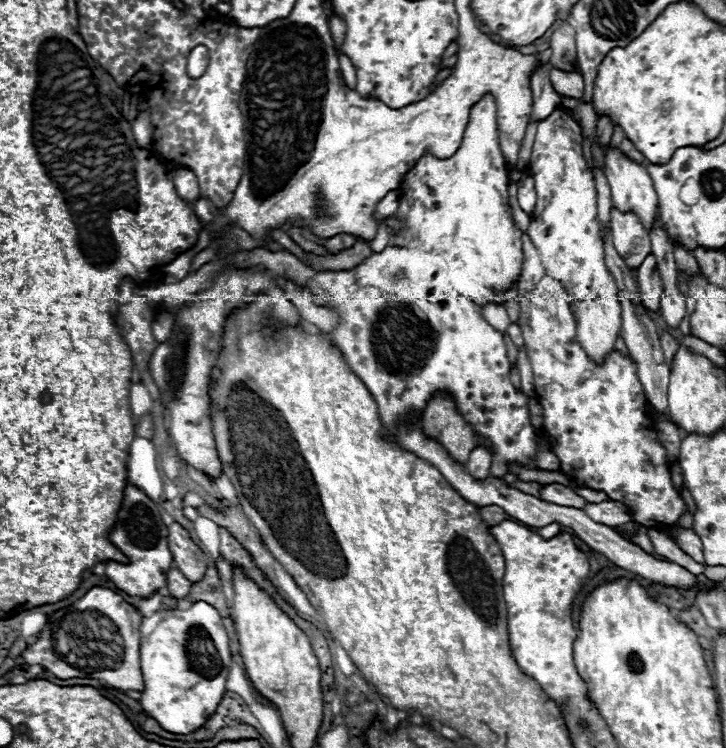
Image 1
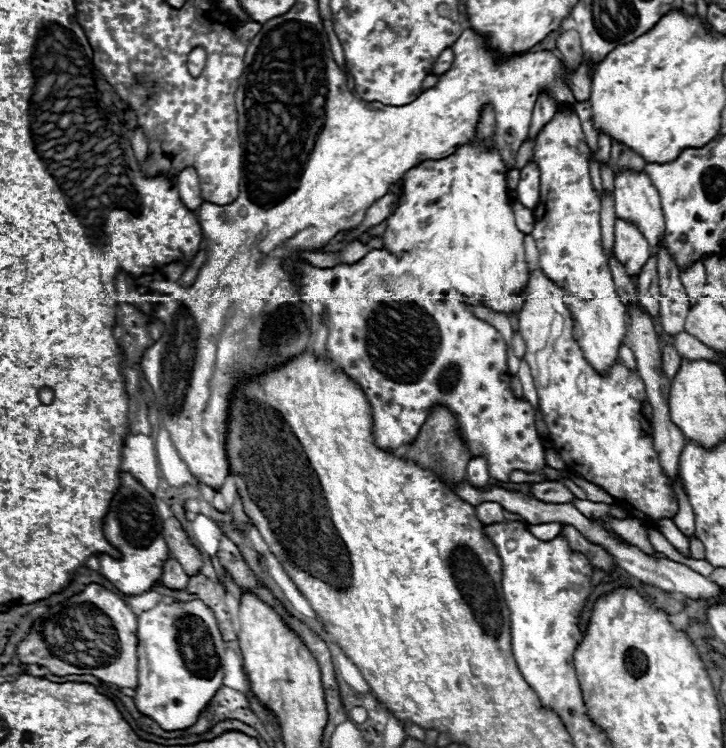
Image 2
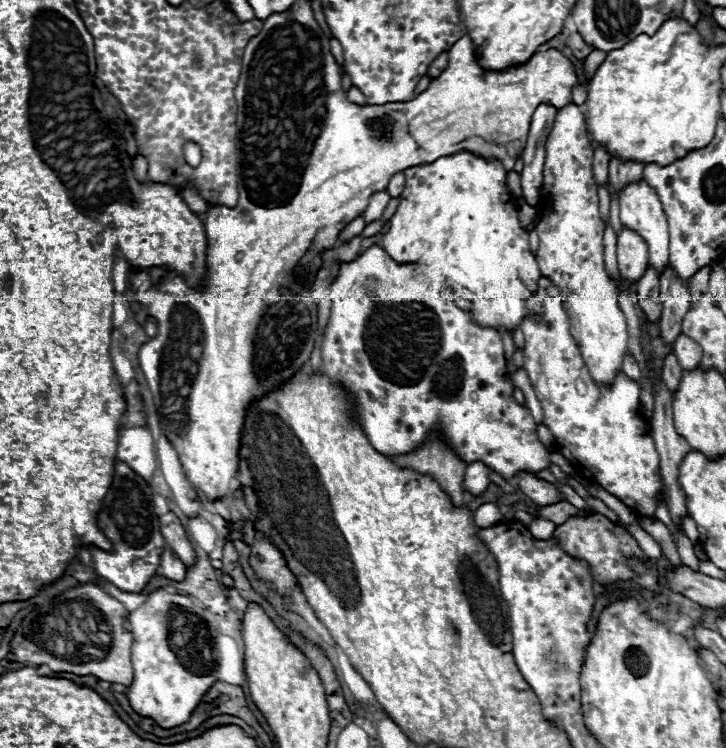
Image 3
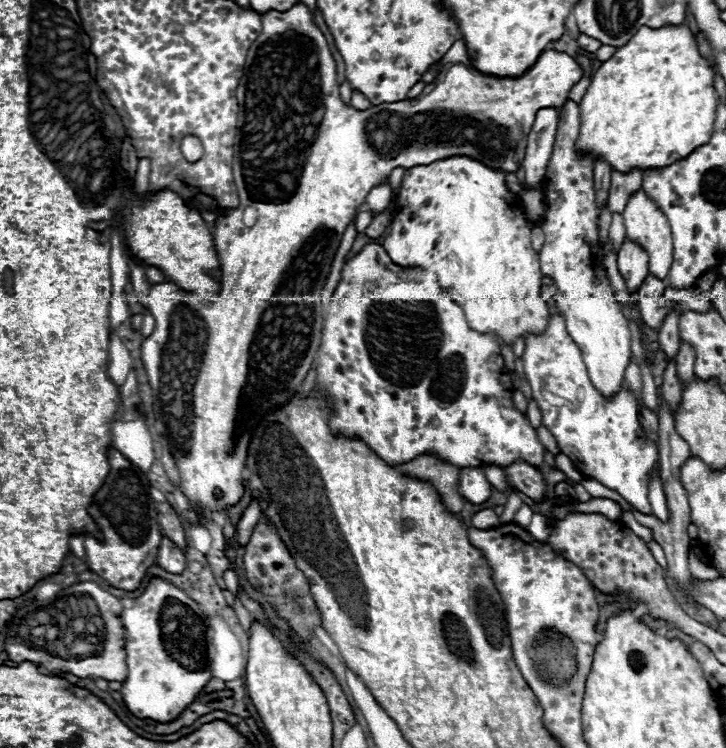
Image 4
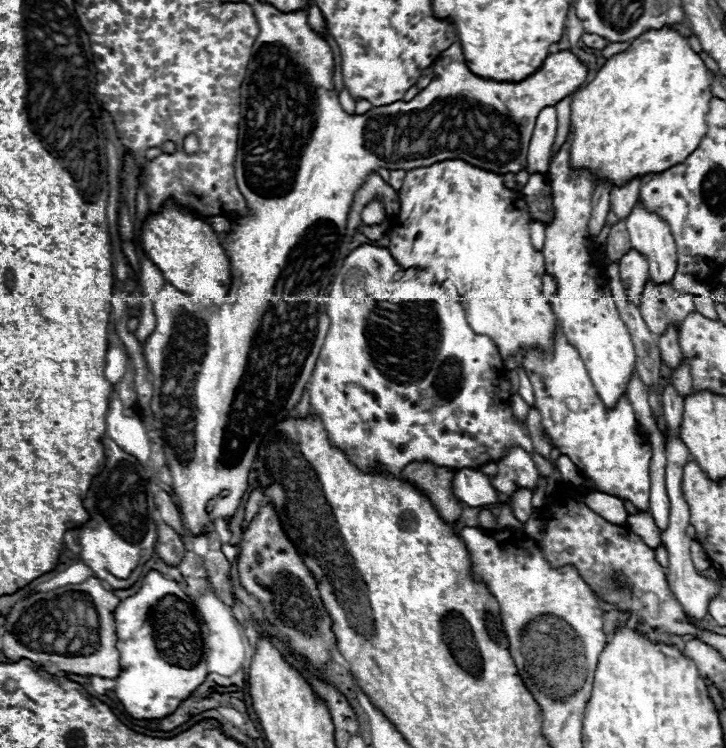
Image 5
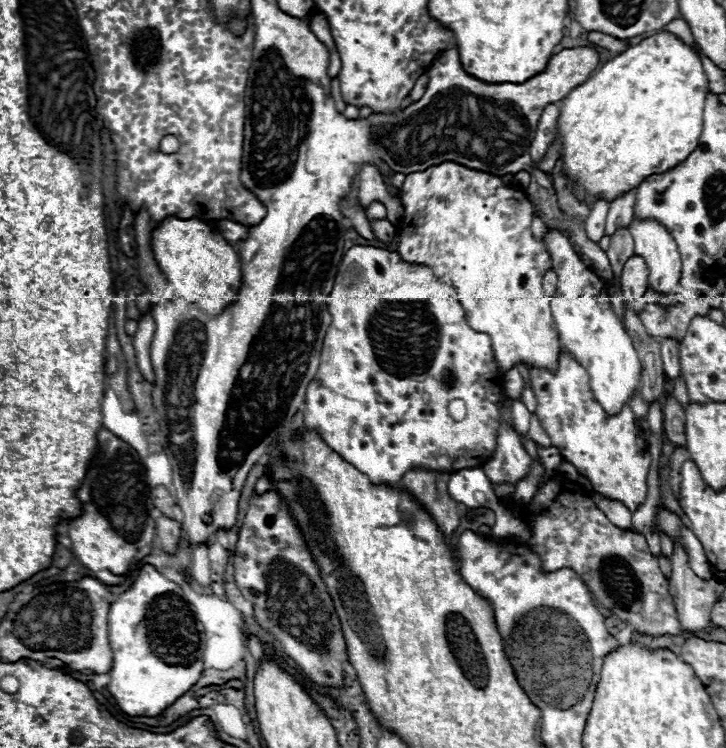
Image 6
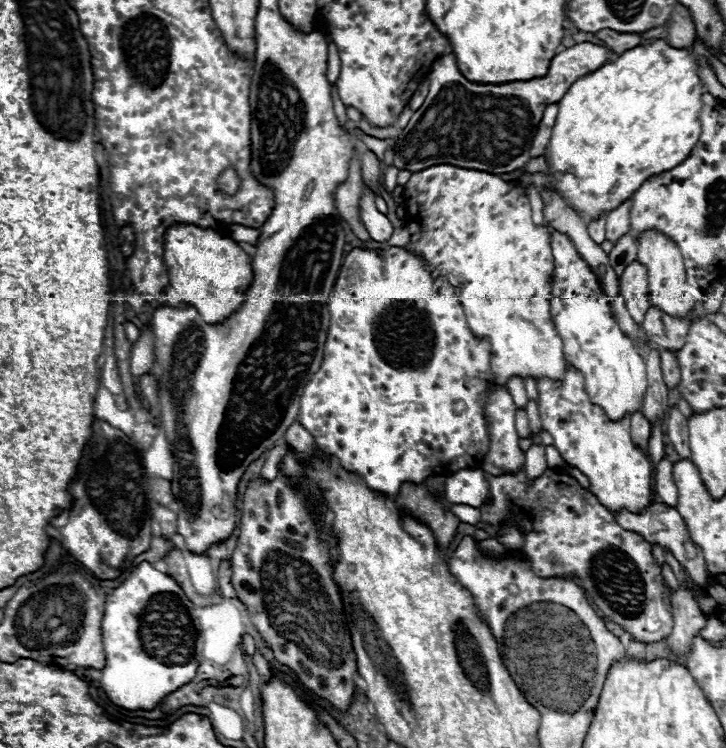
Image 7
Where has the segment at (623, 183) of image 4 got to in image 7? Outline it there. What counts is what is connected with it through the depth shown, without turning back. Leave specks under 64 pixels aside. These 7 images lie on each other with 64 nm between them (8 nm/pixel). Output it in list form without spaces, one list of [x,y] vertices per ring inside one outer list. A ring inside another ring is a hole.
[[[626,200],[620,208],[612,210],[612,214],[608,214],[606,218],[606,238],[616,244],[620,236],[628,234],[630,230],[630,206],[632,206],[632,200]]]

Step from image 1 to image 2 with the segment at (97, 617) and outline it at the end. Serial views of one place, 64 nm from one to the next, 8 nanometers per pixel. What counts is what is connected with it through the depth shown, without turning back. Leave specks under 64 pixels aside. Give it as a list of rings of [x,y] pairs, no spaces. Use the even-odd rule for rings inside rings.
[[[88,584],[80,594],[70,596],[66,602],[58,604],[50,610],[48,618],[42,618],[32,624],[26,638],[18,644],[16,656],[22,664],[40,664],[46,666],[56,676],[66,674],[92,674],[102,682],[120,686],[120,688],[136,688],[138,686],[138,658],[136,658],[136,616],[122,602],[120,596],[106,590],[100,584]]]

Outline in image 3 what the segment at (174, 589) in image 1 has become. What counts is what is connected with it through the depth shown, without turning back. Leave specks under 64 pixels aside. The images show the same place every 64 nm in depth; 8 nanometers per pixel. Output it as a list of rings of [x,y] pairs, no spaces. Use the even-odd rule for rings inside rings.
[[[164,546],[164,552],[160,556],[160,568],[158,574],[170,578],[170,580],[184,580],[186,576],[186,564],[170,550],[170,546]]]

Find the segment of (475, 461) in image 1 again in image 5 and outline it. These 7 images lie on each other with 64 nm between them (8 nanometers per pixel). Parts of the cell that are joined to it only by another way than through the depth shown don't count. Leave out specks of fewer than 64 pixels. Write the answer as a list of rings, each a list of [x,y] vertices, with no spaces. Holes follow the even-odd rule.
[[[472,468],[458,470],[452,480],[452,492],[458,500],[462,500],[472,508],[498,504],[498,494],[494,486],[490,484],[488,476],[480,470],[472,470]]]

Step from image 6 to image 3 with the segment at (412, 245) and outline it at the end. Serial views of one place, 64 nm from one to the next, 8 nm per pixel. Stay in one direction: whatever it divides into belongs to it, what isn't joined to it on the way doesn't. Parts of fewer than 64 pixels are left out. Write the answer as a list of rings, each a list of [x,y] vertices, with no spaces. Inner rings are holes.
[[[460,152],[448,158],[438,158],[432,164],[412,166],[404,170],[406,182],[400,194],[396,214],[388,222],[388,232],[382,238],[382,248],[392,260],[420,262],[440,258],[440,266],[450,290],[470,302],[468,314],[478,326],[494,330],[514,330],[526,316],[542,316],[544,304],[536,298],[540,270],[534,252],[528,244],[528,232],[520,226],[518,204],[506,188],[506,170],[500,162],[484,162],[474,154]]]

